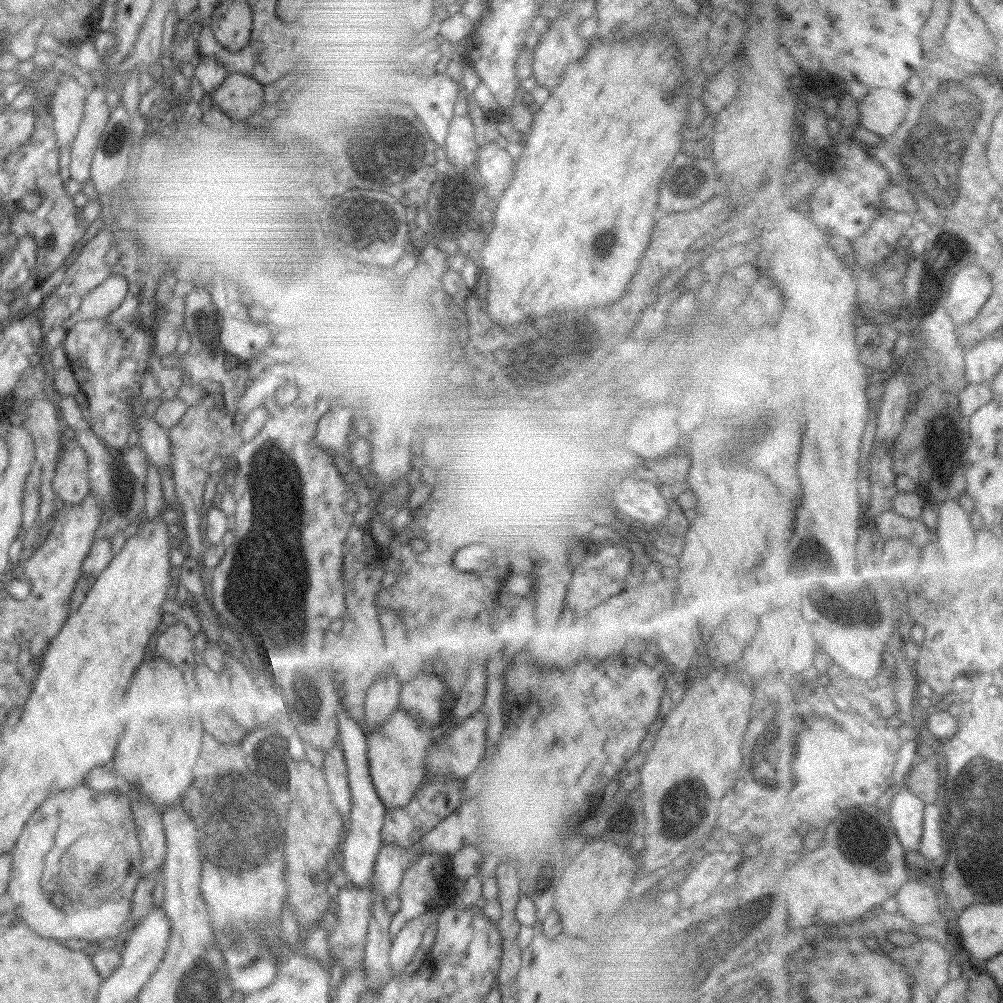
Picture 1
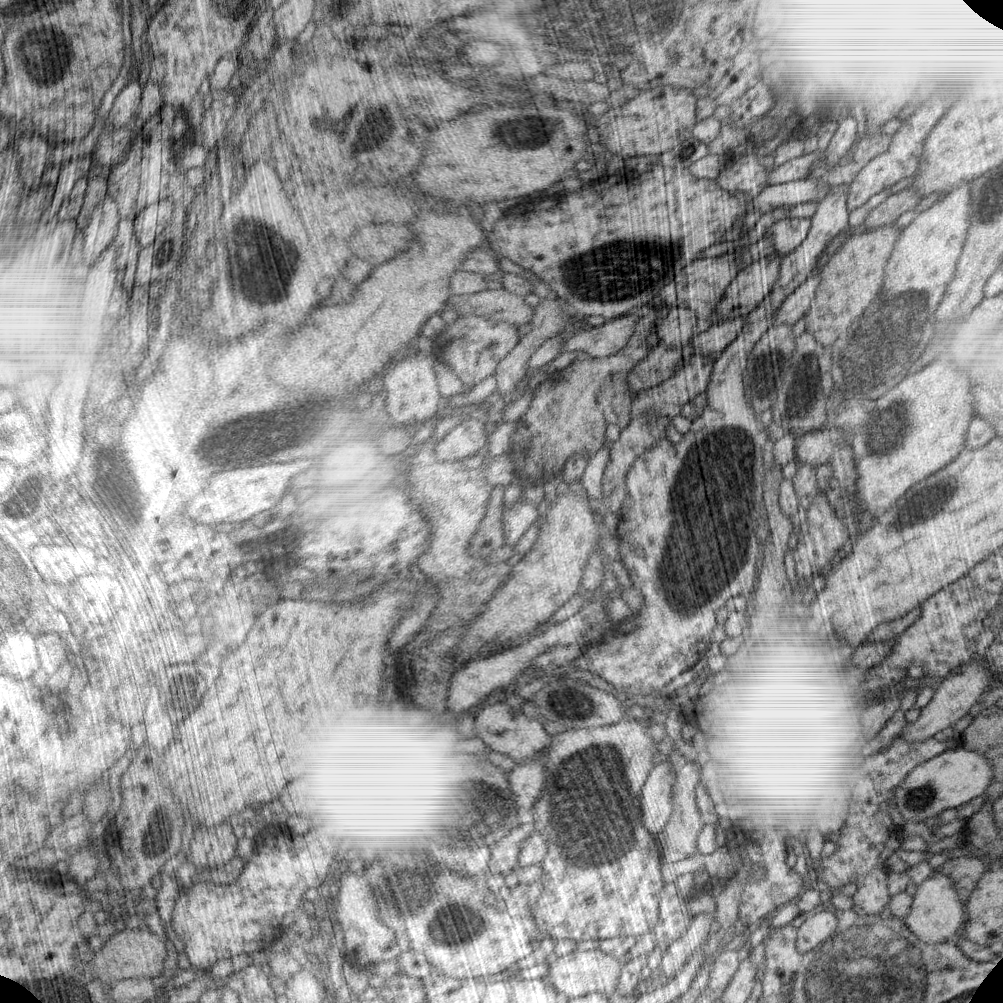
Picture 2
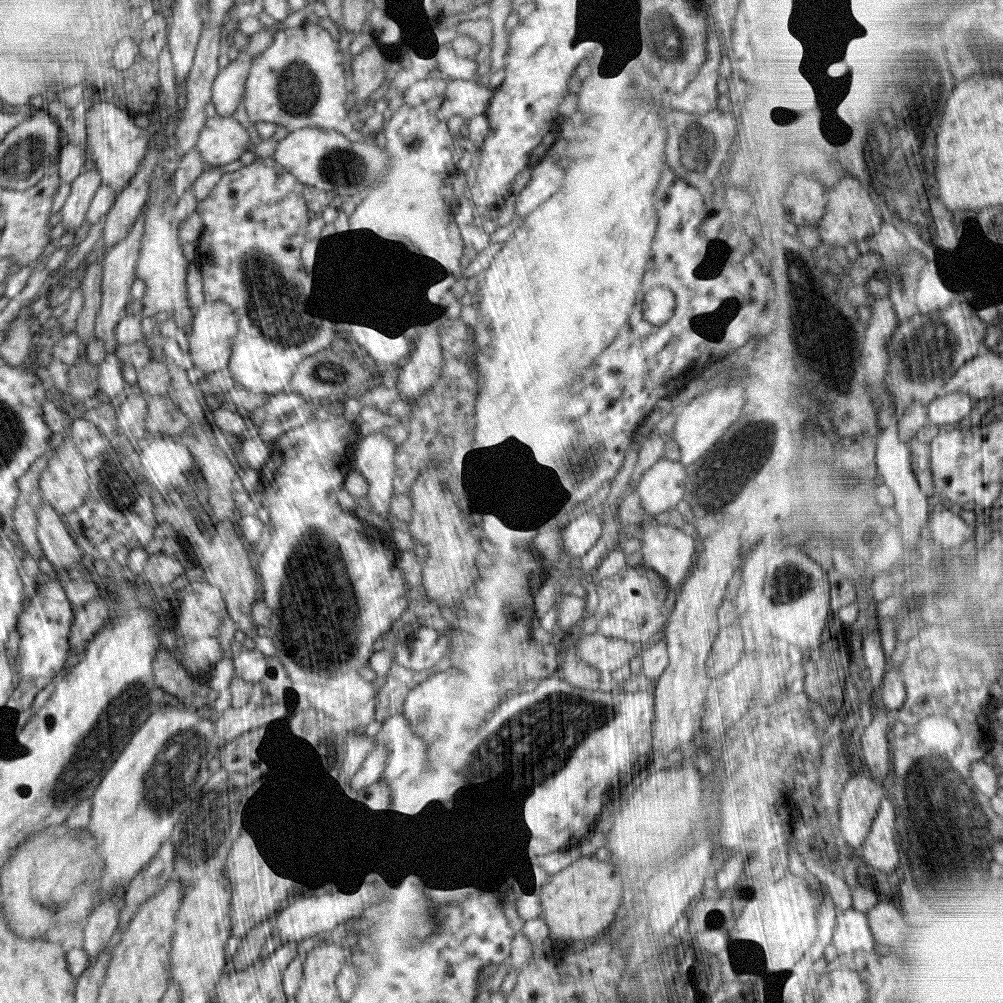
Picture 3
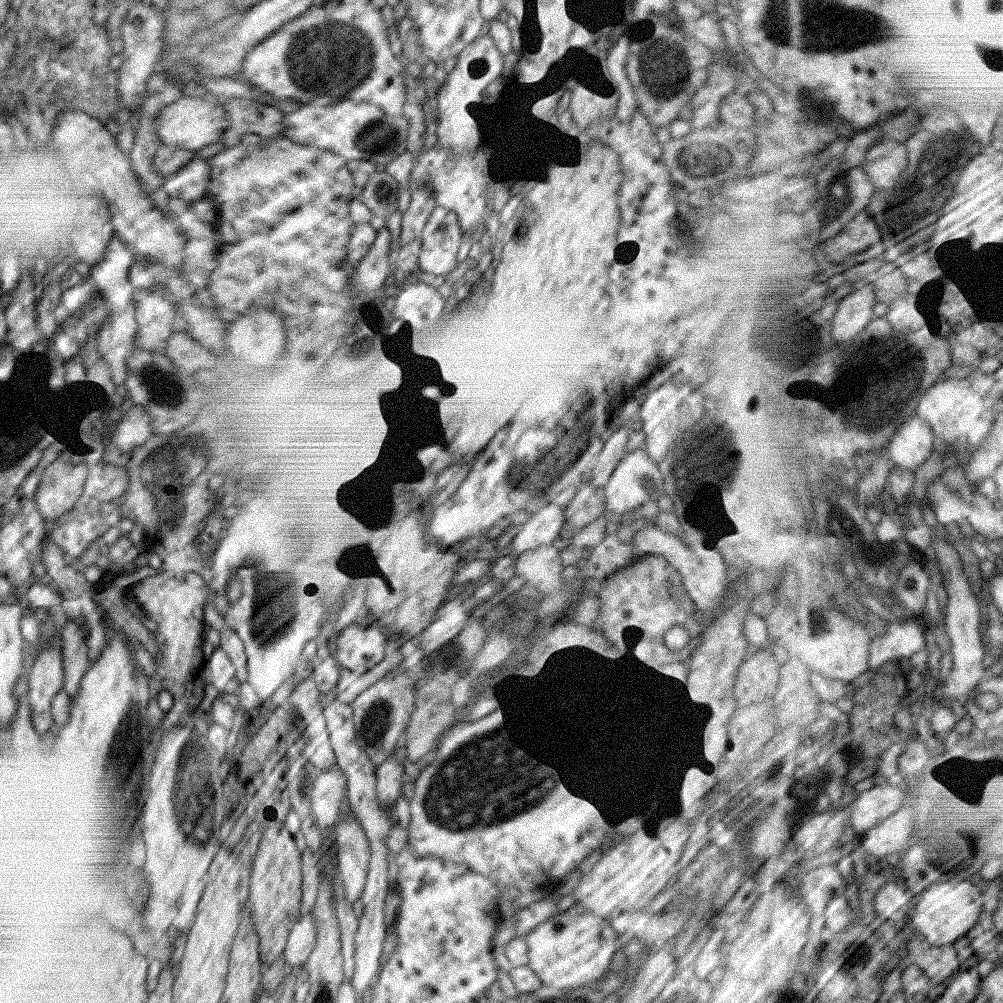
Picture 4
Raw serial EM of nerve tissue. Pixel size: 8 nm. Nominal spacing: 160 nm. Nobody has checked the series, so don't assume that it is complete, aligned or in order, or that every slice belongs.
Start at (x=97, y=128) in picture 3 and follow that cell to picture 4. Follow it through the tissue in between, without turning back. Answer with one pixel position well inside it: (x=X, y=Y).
(x=86, y=152)

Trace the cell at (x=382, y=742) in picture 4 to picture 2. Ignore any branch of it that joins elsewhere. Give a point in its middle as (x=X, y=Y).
(x=659, y=363)

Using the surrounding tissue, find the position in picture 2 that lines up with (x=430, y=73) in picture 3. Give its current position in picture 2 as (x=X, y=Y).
(x=326, y=975)

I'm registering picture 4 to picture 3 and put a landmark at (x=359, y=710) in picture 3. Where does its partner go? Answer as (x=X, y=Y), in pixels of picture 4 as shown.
(x=313, y=712)

